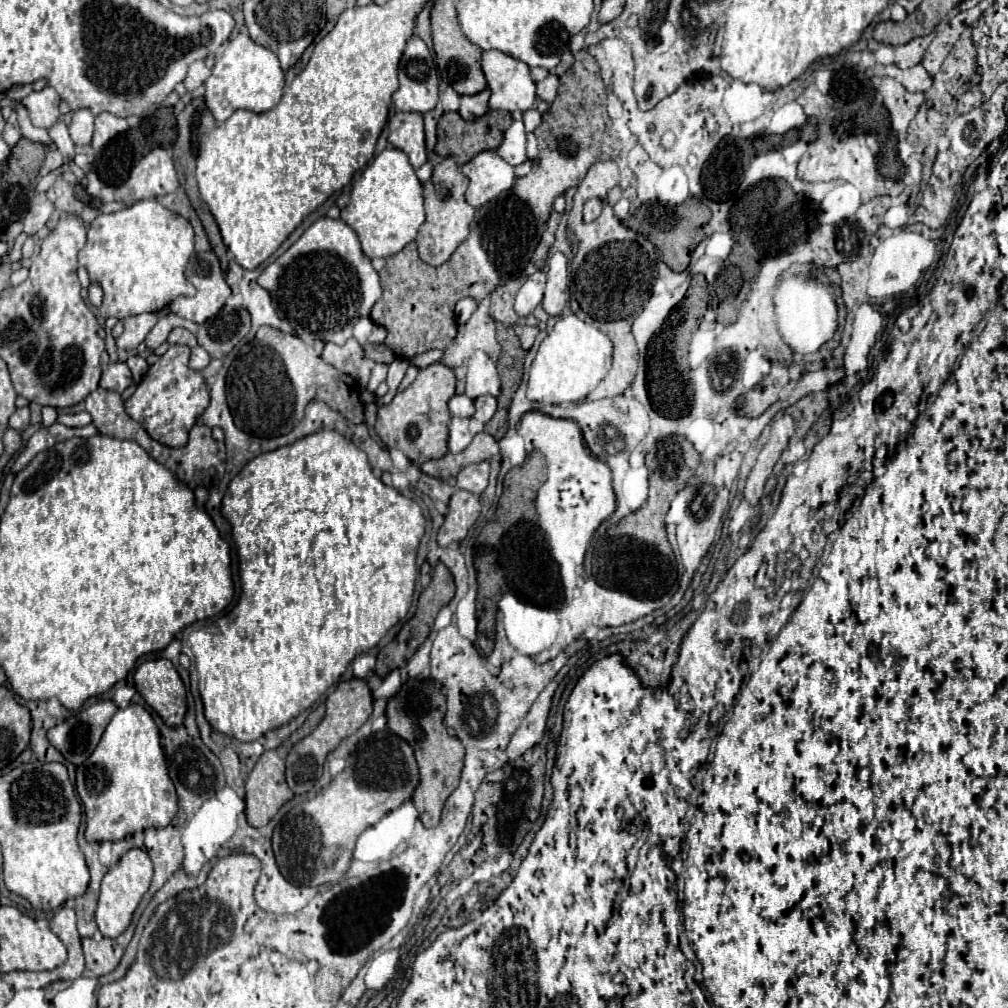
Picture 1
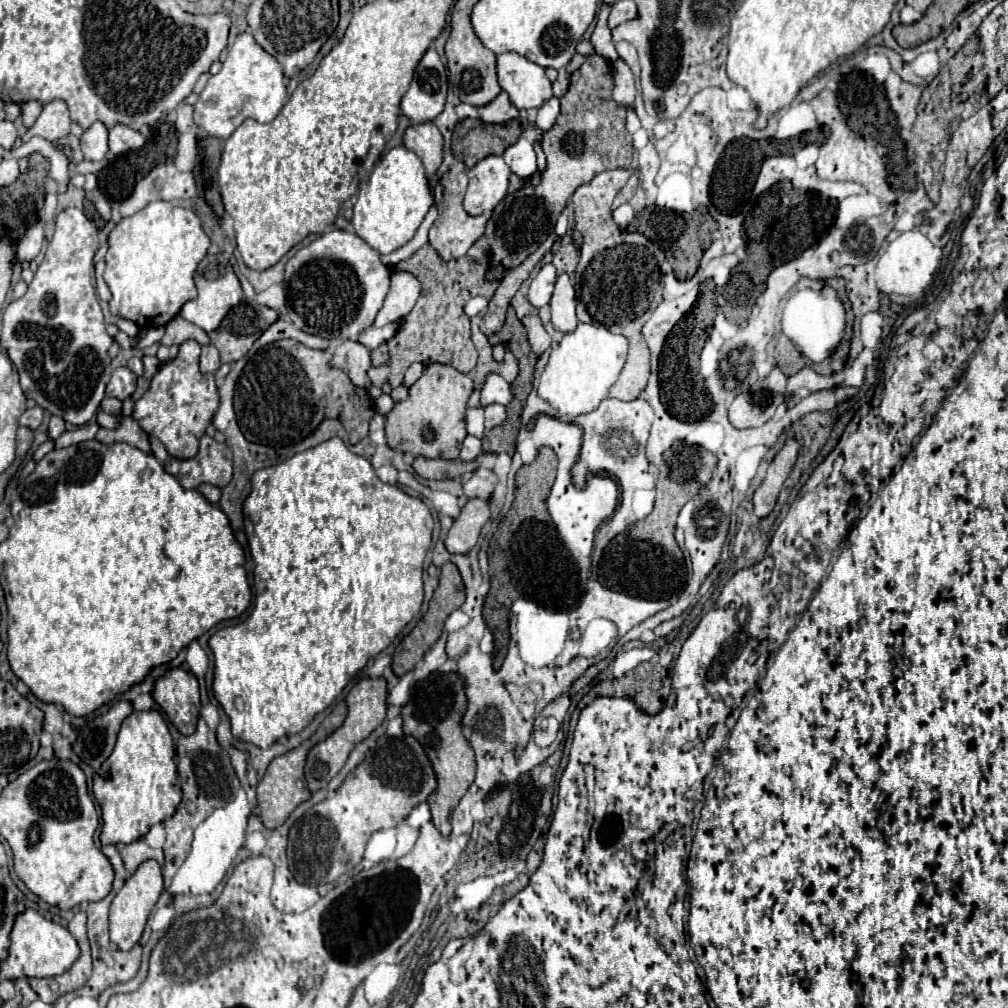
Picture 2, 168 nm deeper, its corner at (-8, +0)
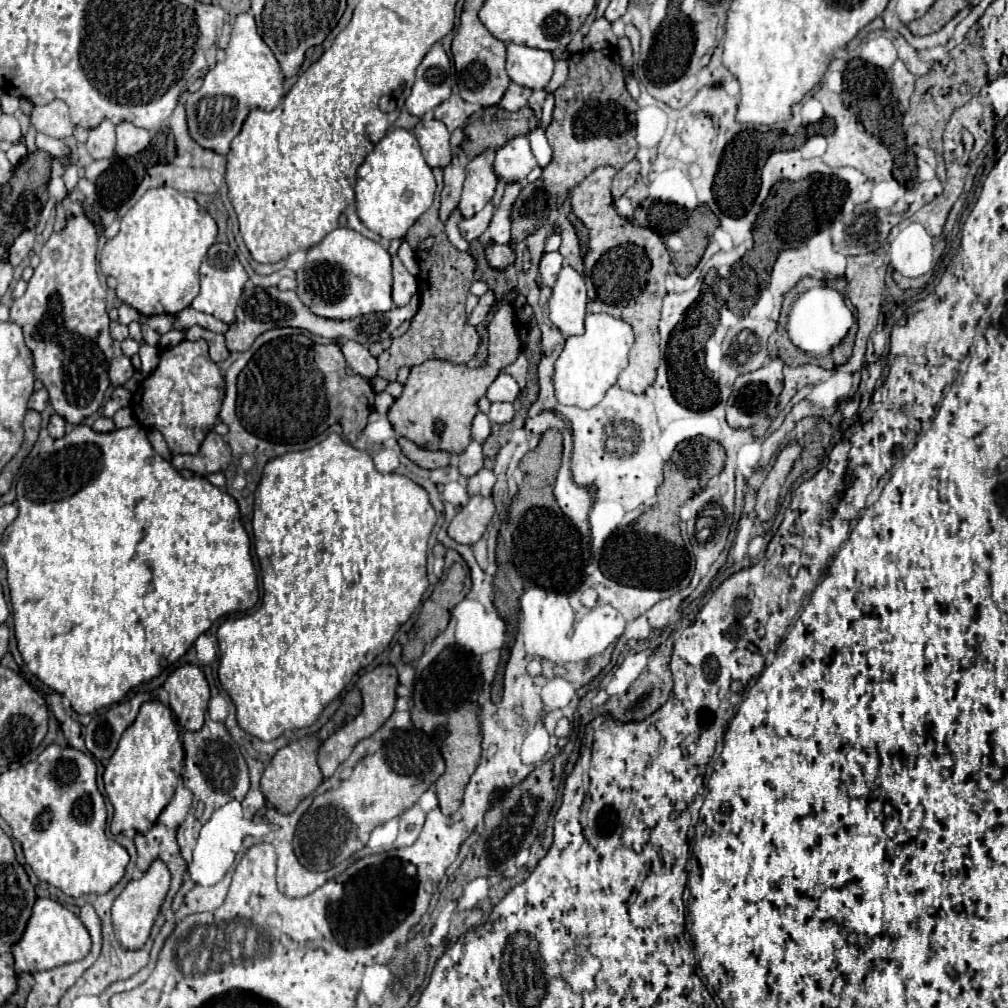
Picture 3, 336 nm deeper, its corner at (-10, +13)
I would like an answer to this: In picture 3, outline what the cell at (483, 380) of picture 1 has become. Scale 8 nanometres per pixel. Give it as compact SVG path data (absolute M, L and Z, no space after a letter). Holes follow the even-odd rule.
M502 372L502 374L492 382L492 386L488 388L488 394L486 394L486 396L488 396L490 402L514 402L518 394L520 394L518 382L516 382L510 374Z

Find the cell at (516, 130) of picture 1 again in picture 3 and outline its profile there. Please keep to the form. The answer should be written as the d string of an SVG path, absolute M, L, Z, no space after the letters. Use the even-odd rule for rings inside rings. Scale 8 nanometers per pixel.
M516 136L506 146L496 150L494 160L494 174L504 184L524 182L526 176L536 168L536 158L530 150L528 136Z

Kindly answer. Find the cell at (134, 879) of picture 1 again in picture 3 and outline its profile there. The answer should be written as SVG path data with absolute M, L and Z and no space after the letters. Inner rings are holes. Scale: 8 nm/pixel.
M162 860L152 862L150 870L140 880L128 882L128 886L122 890L122 894L116 898L116 902L112 906L112 924L114 924L114 932L116 932L116 938L122 944L122 948L140 950L144 946L144 942L148 940L152 926L160 914L168 888L170 888L170 872Z

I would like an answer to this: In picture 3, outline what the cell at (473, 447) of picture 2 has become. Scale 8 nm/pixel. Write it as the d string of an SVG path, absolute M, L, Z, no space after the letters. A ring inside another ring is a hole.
M470 442L468 448L460 454L460 464L458 464L458 470L462 476L470 478L474 476L476 472L480 472L484 466L484 454L482 454L482 446L478 442Z

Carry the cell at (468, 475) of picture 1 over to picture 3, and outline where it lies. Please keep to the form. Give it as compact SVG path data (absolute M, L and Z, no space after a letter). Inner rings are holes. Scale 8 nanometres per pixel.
M480 470L476 476L468 480L468 494L470 496L476 496L476 494L490 496L494 482L496 482L496 476L492 470Z

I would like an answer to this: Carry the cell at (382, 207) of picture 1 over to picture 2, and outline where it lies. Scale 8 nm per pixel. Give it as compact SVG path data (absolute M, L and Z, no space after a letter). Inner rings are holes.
M400 145L390 149L376 163L368 181L360 183L358 199L354 203L352 225L356 235L362 237L372 249L376 249L378 253L392 253L414 237L430 205L432 195L424 173L424 165L416 153Z

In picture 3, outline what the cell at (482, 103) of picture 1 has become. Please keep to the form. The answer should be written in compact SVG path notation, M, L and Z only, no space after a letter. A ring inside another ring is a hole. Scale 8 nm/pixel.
M510 84L508 86L508 90L506 90L506 94L504 94L504 98L500 100L500 106L504 108L504 110L510 110L510 112L516 112L516 110L520 110L520 108L524 108L526 106L526 102L528 102L528 98L530 98L530 94L532 94L532 90L530 88L524 88L524 86L518 86L518 84Z

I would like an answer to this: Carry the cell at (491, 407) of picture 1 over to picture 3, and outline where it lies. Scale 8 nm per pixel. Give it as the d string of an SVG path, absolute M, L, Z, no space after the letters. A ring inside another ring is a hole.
M494 402L490 412L488 412L488 418L490 418L490 422L506 424L514 418L514 406L508 402Z

